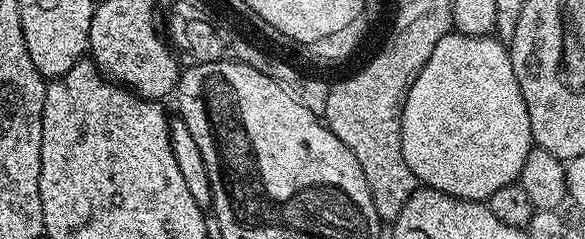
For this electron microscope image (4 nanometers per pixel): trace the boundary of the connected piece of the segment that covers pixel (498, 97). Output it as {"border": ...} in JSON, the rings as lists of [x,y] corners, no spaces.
{"border":[[[459,34],[444,36],[442,42],[438,42],[438,46],[434,46],[434,54],[430,54],[426,66],[422,66],[422,74],[418,74],[418,78],[410,86],[408,97],[404,99],[400,133],[402,134],[402,154],[406,158],[406,166],[410,166],[417,181],[425,188],[433,188],[459,199],[484,202],[487,201],[490,194],[494,194],[494,190],[502,190],[502,186],[517,183],[522,170],[522,162],[526,162],[526,154],[534,146],[534,141],[530,114],[526,110],[526,102],[522,98],[518,78],[514,78],[514,66],[508,57],[508,48],[499,39],[492,36],[462,36]]]}

